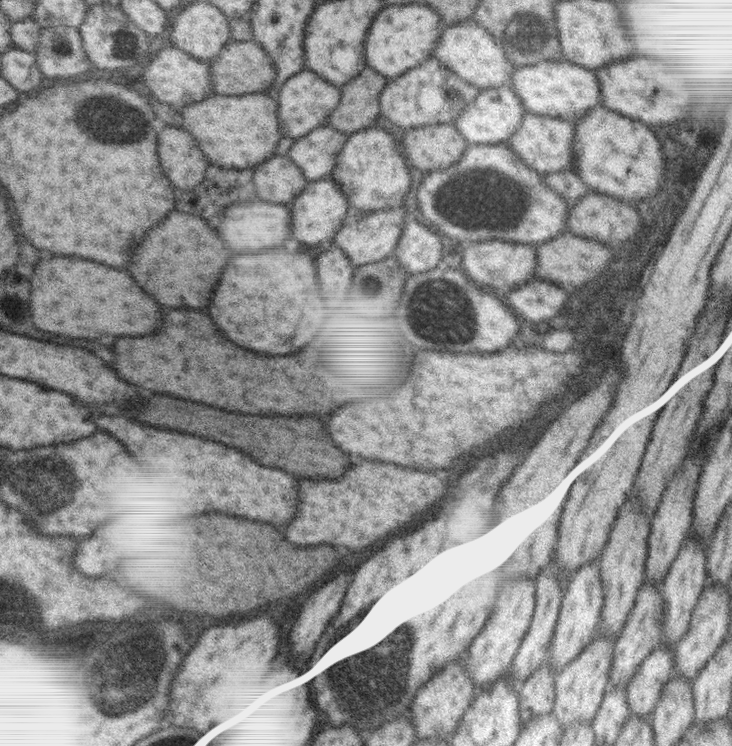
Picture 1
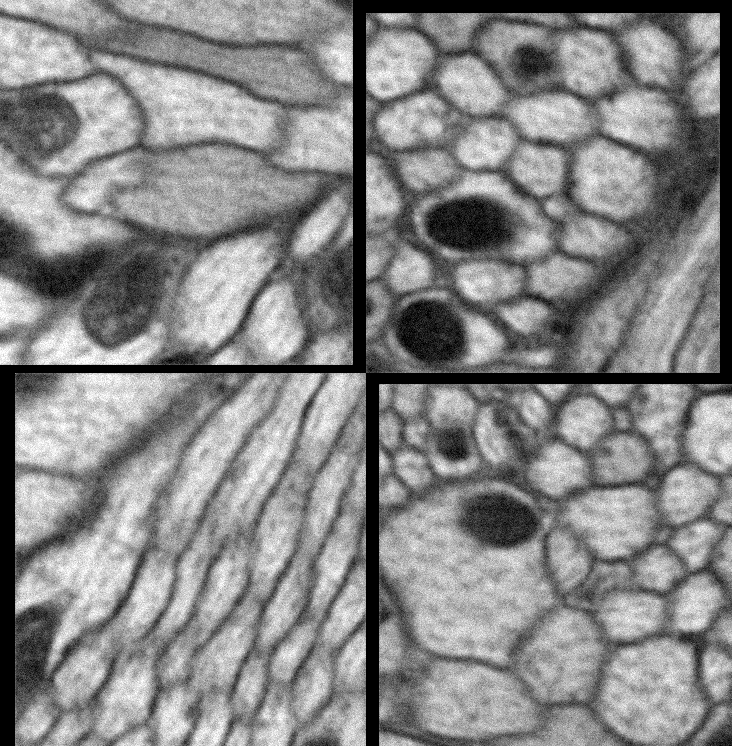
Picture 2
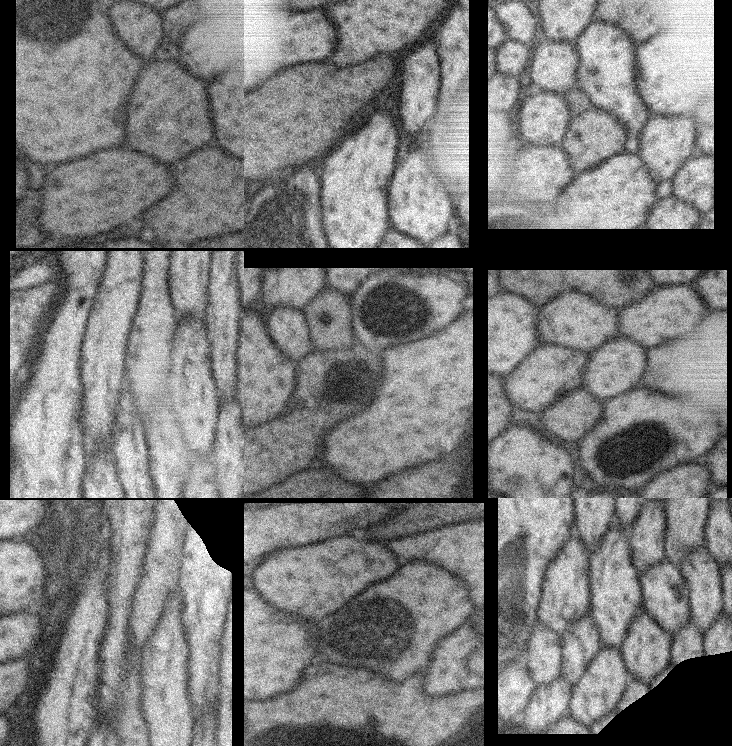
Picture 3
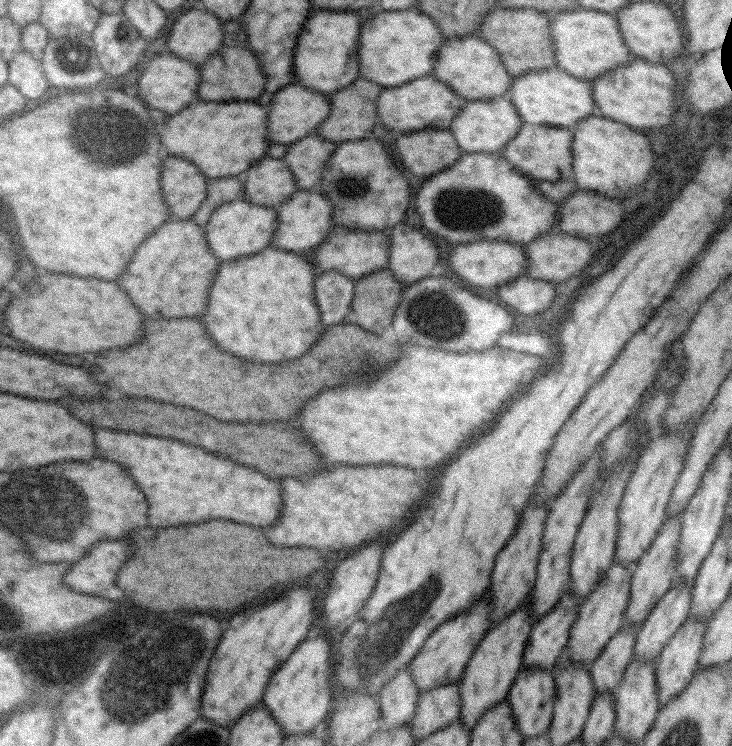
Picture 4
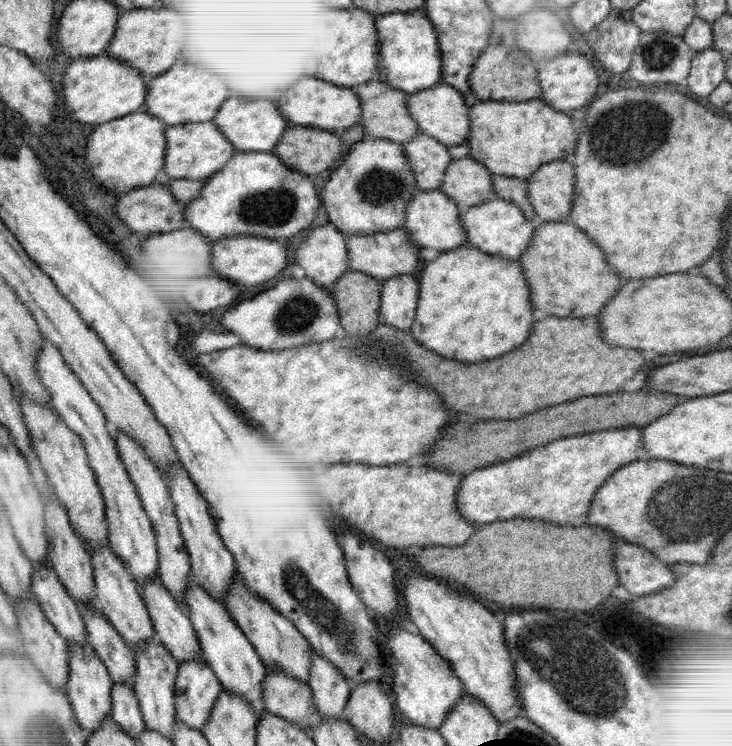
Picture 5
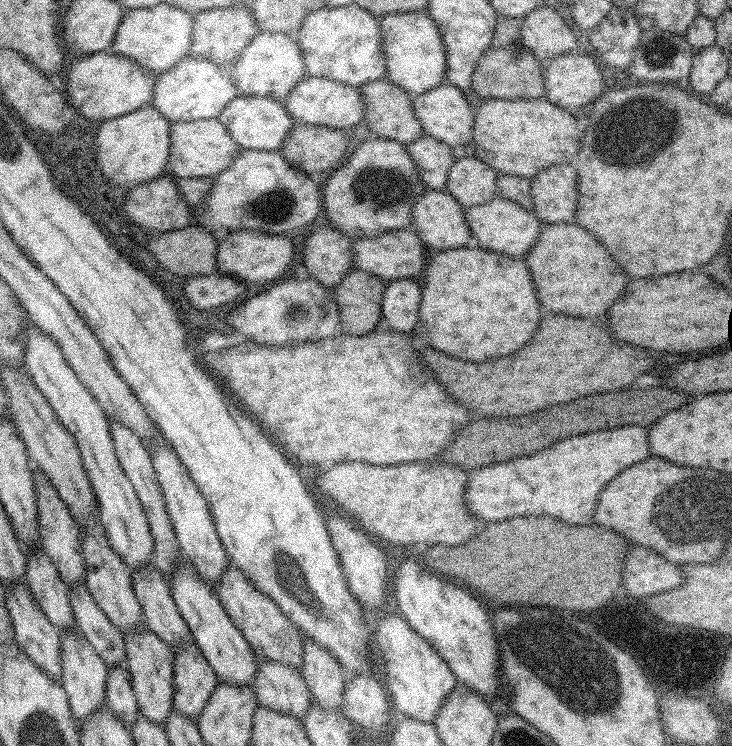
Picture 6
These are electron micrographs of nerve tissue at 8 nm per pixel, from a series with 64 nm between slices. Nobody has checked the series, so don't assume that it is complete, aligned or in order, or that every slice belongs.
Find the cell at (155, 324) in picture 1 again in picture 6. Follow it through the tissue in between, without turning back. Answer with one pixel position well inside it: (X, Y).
(681, 313)

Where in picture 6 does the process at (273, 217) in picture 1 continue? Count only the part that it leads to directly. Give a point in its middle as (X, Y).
(501, 227)

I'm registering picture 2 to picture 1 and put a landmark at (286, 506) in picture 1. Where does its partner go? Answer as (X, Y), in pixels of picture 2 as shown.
(281, 136)

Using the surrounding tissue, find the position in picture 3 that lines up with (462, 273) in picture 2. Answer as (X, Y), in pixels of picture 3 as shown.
(655, 494)

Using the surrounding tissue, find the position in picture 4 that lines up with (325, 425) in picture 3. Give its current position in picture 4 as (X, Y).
(329, 392)

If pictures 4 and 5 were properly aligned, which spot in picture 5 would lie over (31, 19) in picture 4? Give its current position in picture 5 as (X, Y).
(700, 19)

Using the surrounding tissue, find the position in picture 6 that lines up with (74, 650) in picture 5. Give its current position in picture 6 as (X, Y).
(74, 650)

